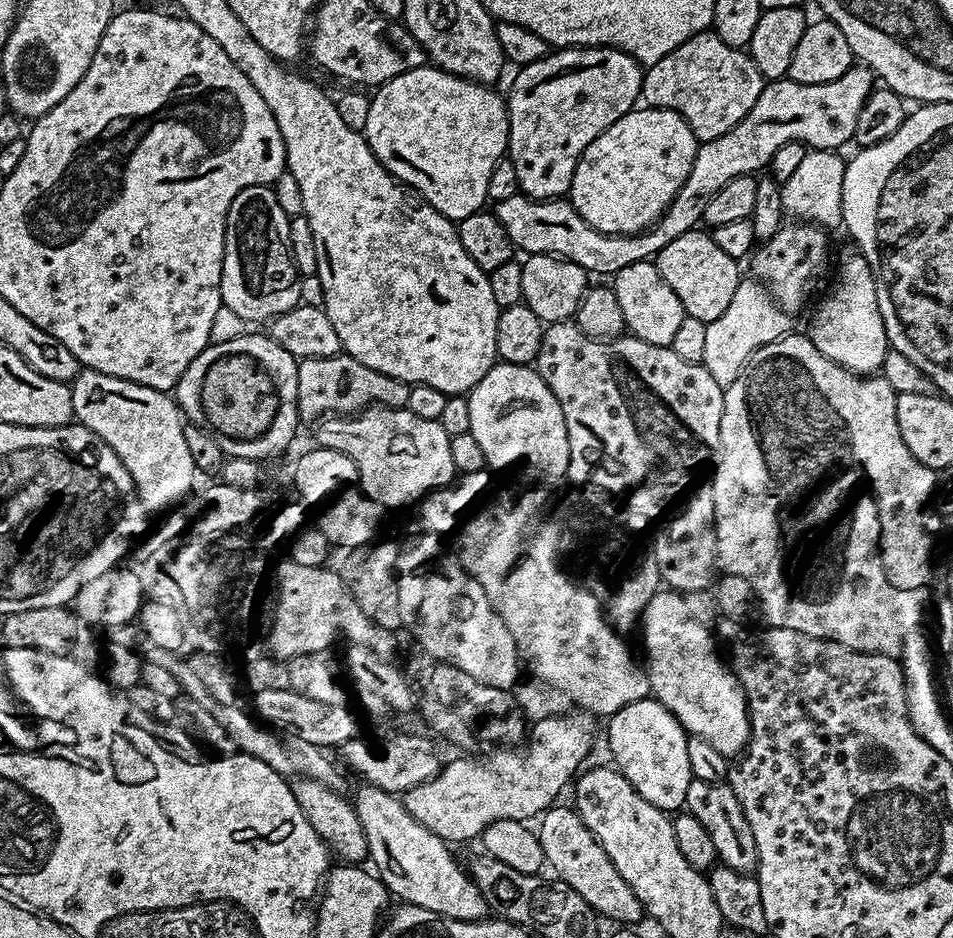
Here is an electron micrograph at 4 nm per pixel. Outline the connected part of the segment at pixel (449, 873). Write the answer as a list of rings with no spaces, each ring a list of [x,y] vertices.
[[[364,784],[357,790],[356,796],[354,795],[354,807],[358,814],[358,822],[362,822],[362,830],[366,834],[366,842],[368,843],[368,860],[370,861],[371,867],[374,869],[375,875],[380,877],[380,880],[383,882],[384,887],[388,889],[389,893],[391,893],[395,899],[397,896],[397,901],[407,902],[414,906],[422,906],[426,910],[437,912],[439,916],[449,916],[451,920],[482,920],[489,915],[488,904],[482,899],[482,897],[480,897],[478,886],[472,881],[471,875],[469,875],[465,869],[463,872],[452,858],[453,849],[449,847],[445,840],[438,838],[438,834],[426,830],[426,826],[422,826],[422,822],[418,822],[414,819],[414,817],[404,809],[404,804],[401,799],[398,799],[391,792],[384,792],[381,788],[375,788],[373,784]]]

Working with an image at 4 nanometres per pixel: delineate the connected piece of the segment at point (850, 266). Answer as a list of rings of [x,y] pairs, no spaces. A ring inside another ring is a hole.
[[[858,250],[851,251],[843,256],[834,290],[817,308],[806,335],[834,363],[856,375],[871,375],[883,367],[890,345],[881,311],[878,310],[876,279],[865,256]]]

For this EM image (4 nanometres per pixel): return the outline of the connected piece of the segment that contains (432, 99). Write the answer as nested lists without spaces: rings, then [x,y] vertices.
[[[435,66],[403,72],[371,93],[370,114],[362,135],[382,166],[401,185],[407,186],[413,193],[420,192],[419,199],[448,220],[465,220],[485,207],[494,162],[505,159],[508,150],[508,105],[505,97],[501,93],[499,96],[496,90],[495,87],[475,84],[473,80],[443,72]]]

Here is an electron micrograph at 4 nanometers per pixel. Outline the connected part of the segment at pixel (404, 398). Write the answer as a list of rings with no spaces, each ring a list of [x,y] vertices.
[[[345,352],[332,355],[330,358],[308,358],[298,362],[296,410],[300,413],[301,421],[316,422],[329,414],[355,414],[373,403],[382,403],[390,408],[402,408],[408,405],[410,388],[411,385],[403,383],[401,380],[390,378],[380,371],[362,365],[362,362],[358,362],[357,359]]]

